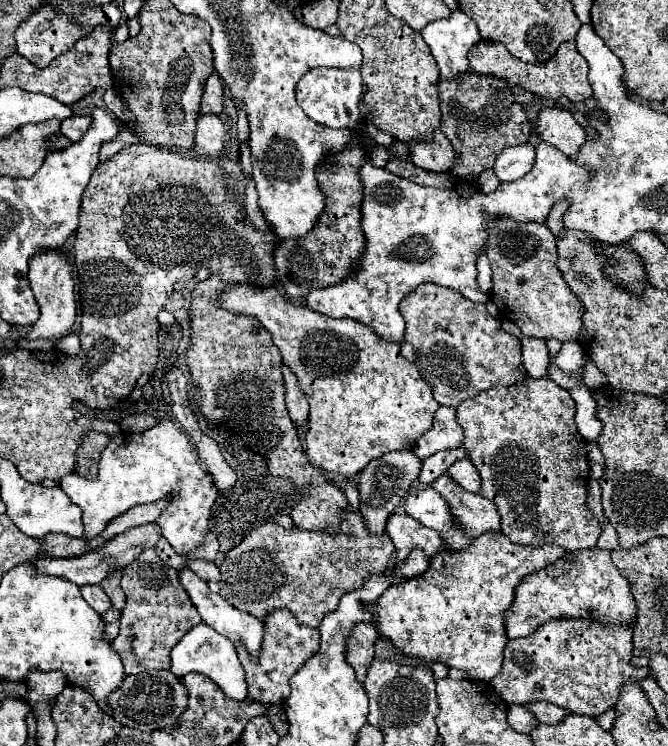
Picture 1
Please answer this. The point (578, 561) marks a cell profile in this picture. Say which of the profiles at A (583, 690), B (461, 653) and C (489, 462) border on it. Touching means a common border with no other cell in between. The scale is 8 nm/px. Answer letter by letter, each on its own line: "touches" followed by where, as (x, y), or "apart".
A: touches (573, 618)
B: touches (517, 586)
C: touches (581, 549)

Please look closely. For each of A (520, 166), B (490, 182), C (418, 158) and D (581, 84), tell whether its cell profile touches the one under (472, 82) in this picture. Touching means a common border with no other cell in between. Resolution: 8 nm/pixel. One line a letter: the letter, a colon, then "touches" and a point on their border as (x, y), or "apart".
A: touches (506, 148)
B: touches (483, 171)
C: touches (451, 148)
D: touches (493, 76)

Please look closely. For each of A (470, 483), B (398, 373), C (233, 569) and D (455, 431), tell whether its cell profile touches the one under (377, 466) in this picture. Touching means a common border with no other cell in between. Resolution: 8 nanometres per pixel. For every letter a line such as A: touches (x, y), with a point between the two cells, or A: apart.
A: apart
B: touches (383, 455)
C: touches (365, 525)
D: touches (415, 455)

